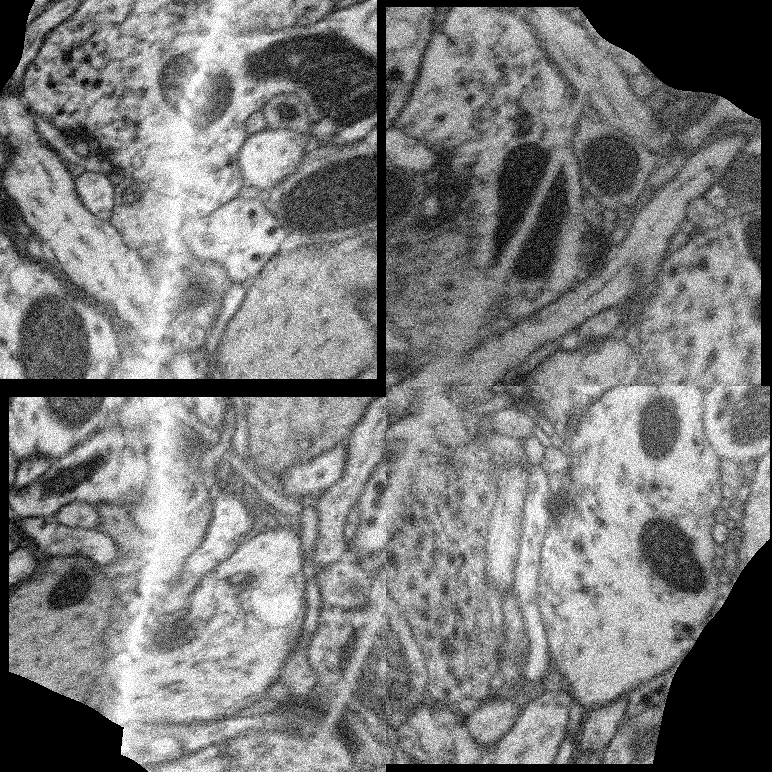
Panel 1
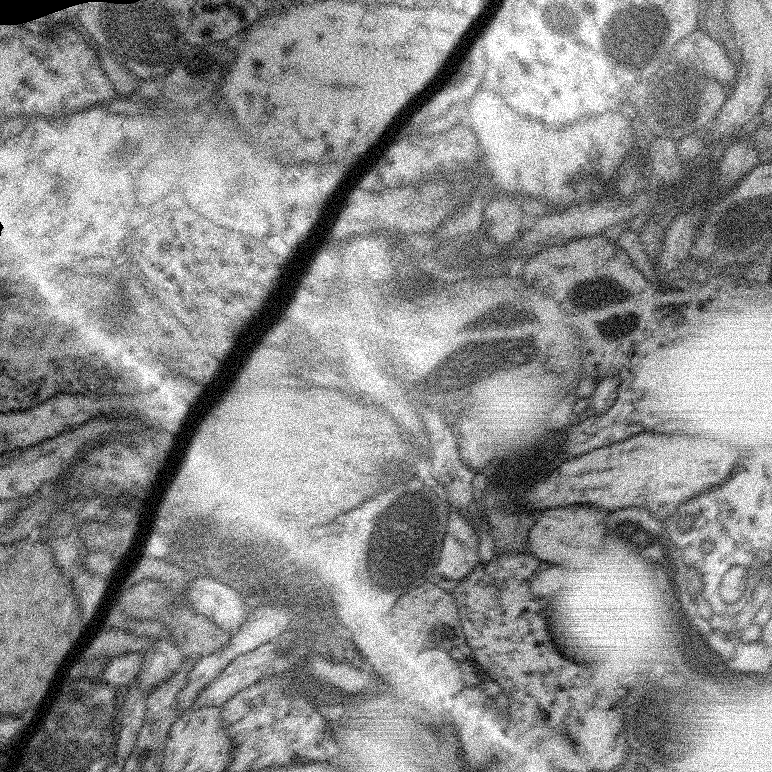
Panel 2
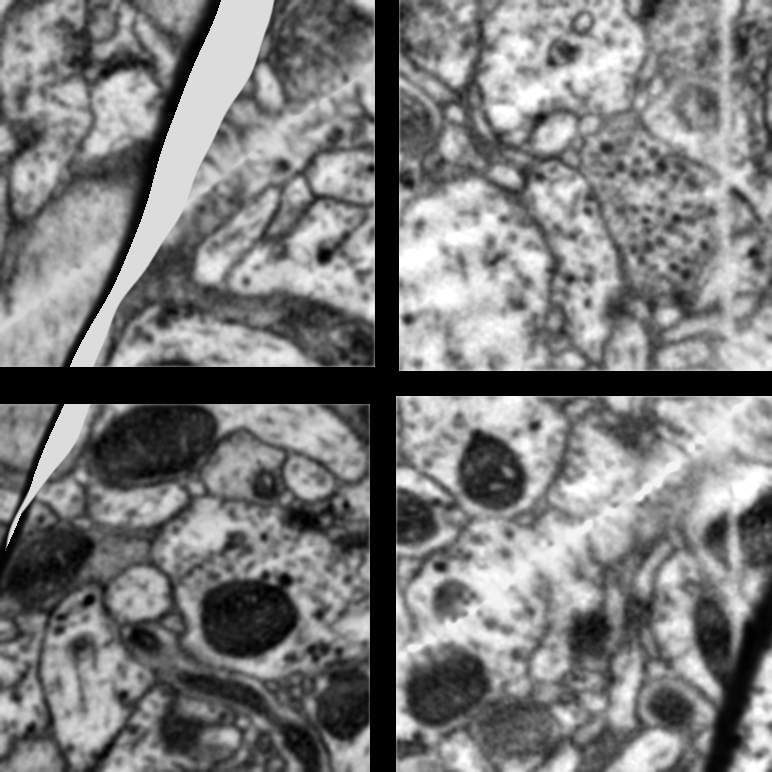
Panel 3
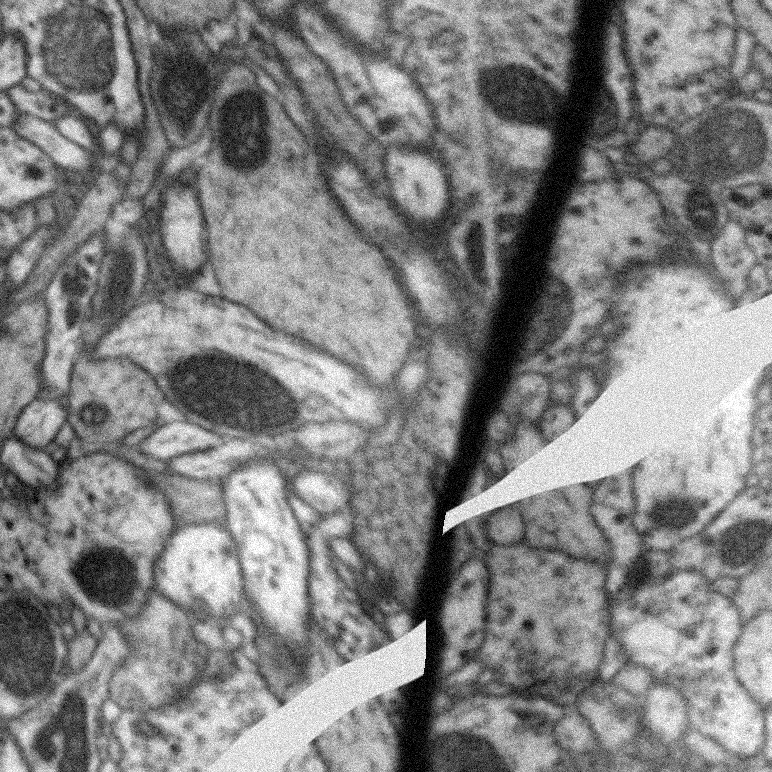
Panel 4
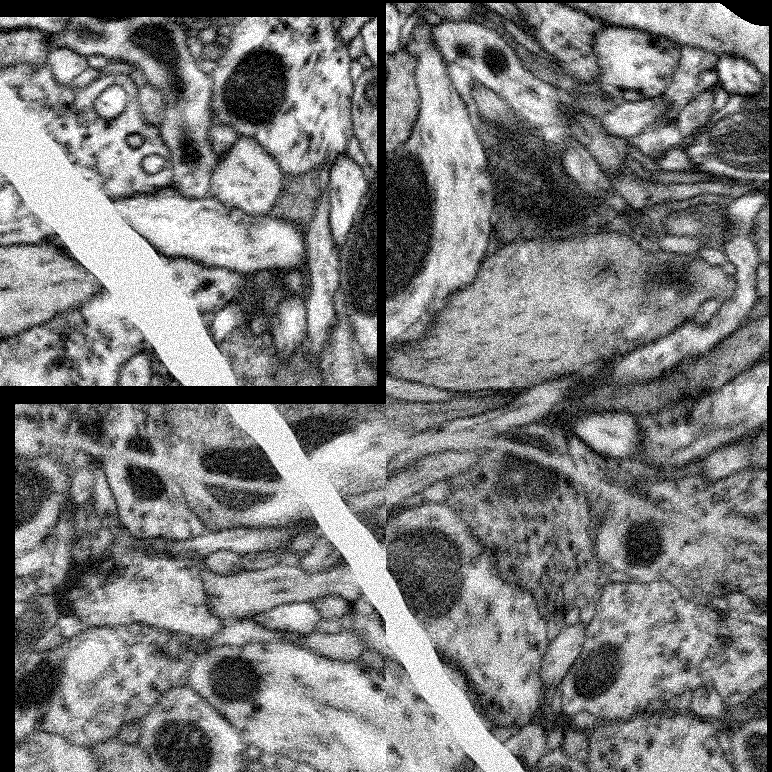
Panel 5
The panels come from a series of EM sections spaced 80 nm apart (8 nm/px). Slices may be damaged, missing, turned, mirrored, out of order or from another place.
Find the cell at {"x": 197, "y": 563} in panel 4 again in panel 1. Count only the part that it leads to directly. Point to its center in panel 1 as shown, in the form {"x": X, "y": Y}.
{"x": 269, "y": 157}

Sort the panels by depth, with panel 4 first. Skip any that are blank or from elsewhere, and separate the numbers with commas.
4, 5, 2, 3, 1

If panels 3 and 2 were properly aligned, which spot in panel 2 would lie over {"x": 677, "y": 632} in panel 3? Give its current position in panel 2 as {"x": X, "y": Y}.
{"x": 586, "y": 262}

